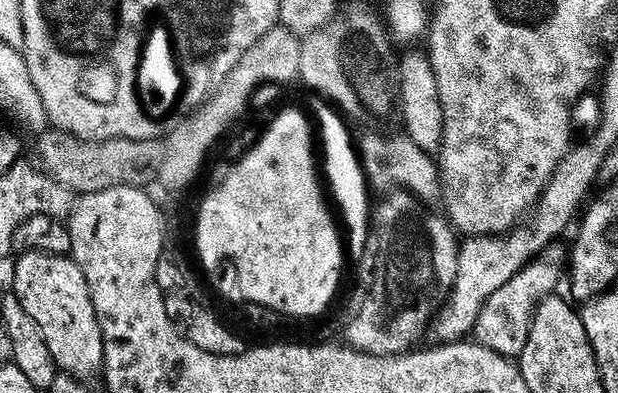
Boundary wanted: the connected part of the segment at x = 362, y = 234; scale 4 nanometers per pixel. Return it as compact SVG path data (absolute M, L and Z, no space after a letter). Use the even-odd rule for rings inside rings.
M333 109L322 110L318 117L320 119L320 141L324 143L324 177L329 190L332 193L342 211L349 233L348 255L354 259L363 260L366 256L366 245L369 239L370 216L372 205L368 203L368 180L365 171L362 170L357 152L352 149L350 137L348 135L347 122ZM368 192L368 193L367 193ZM350 237L350 239L349 239Z

